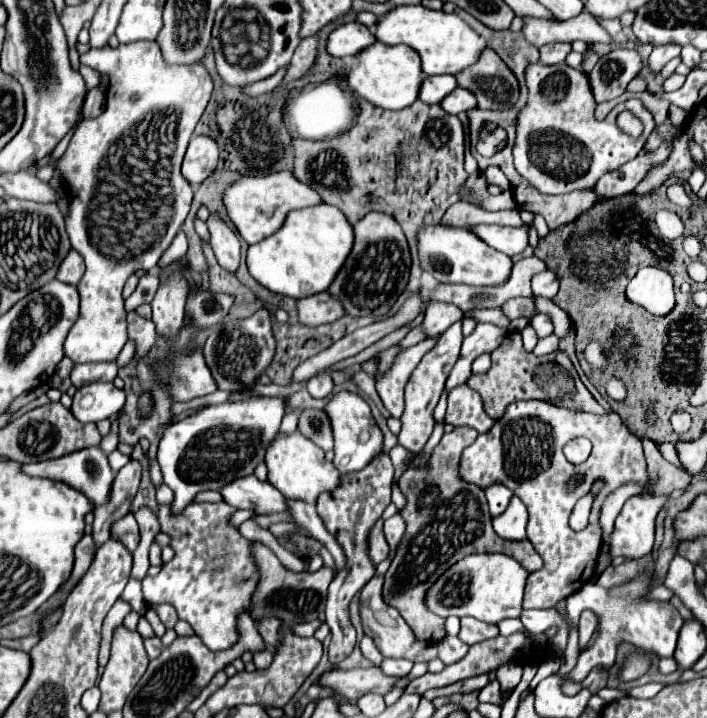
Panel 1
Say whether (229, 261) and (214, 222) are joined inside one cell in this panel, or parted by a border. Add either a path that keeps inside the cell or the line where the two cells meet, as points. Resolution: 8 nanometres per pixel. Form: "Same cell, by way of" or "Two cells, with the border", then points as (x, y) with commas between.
Same cell, by way of (218, 242)

